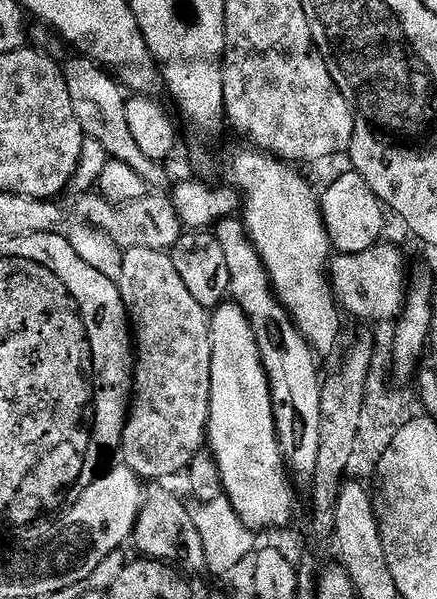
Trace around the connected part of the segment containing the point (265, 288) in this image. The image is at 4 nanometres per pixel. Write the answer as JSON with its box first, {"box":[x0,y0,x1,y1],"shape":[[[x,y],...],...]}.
{"box":[213,217,321,485],"shape":[[[235,217],[223,219],[215,224],[213,234],[225,253],[225,261],[229,261],[230,298],[245,312],[257,337],[271,386],[271,405],[283,461],[298,482],[300,479],[305,485],[310,484],[317,469],[317,449],[321,445],[321,374],[315,368],[317,356],[271,290],[271,279],[242,222]]]}

